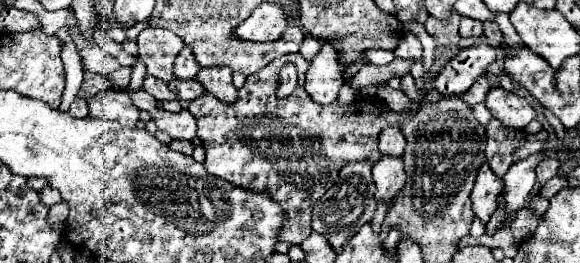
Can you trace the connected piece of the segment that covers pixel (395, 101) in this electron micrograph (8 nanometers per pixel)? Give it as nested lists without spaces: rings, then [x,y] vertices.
[[[382,85],[376,95],[382,97],[392,111],[400,111],[400,115],[404,115],[404,107],[412,107],[412,99],[408,99],[406,93],[402,93],[400,89],[394,91],[388,85]]]

